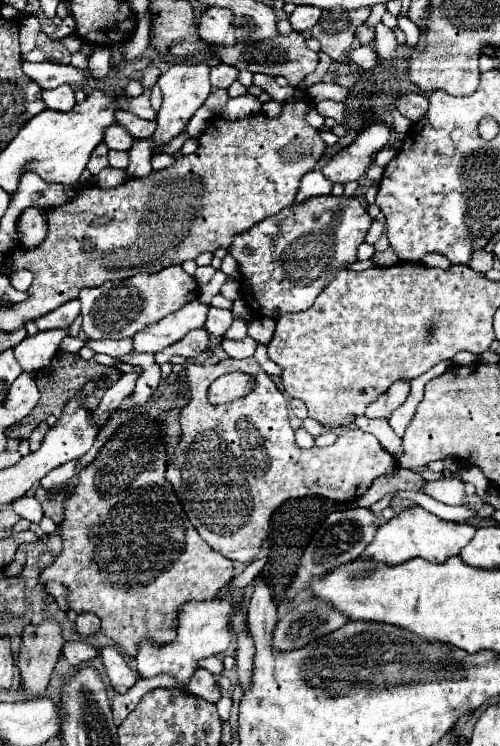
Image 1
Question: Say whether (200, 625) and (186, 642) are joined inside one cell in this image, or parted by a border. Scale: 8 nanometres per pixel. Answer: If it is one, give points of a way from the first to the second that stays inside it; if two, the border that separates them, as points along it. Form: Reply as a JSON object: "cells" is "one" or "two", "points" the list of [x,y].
{"cells":"one","points":[[194,633]]}

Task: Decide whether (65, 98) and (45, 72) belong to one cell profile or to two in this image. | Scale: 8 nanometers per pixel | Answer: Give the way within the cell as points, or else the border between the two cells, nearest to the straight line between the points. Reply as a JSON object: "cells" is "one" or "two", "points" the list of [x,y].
{"cells":"two","points":[[42,90],[54,89],[64,84],[69,84],[74,87]]}

